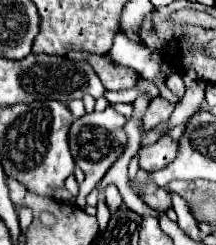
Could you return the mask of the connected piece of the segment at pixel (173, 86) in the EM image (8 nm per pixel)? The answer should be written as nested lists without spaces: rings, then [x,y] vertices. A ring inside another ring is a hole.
[[[180,75],[169,76],[166,79],[166,85],[177,97],[183,97],[185,93],[185,84]]]

